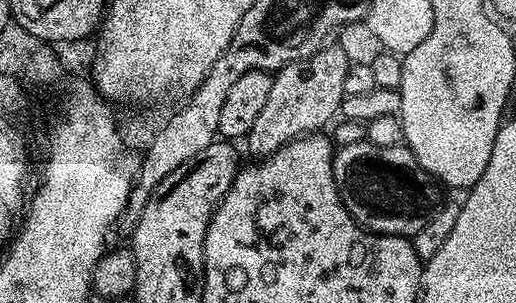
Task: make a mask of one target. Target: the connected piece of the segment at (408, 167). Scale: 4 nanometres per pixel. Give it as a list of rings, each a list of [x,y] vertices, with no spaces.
[[[365,140],[362,142],[355,142],[349,146],[339,147],[339,149],[335,151],[332,160],[332,171],[334,172],[334,180],[336,181],[336,190],[340,194],[342,204],[350,212],[350,216],[355,222],[363,226],[364,229],[372,231],[373,234],[389,234],[390,236],[398,236],[399,238],[406,238],[409,240],[415,239],[415,234],[422,233],[423,230],[435,220],[436,213],[439,212],[440,205],[444,202],[443,192],[445,193],[445,191],[442,189],[441,183],[433,178],[432,175],[427,174],[422,168],[422,164],[418,164],[414,152],[403,144],[394,147],[379,147],[378,144]]]

